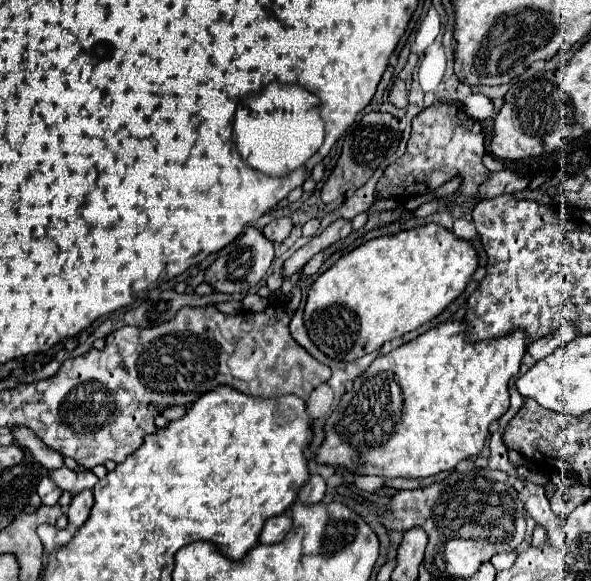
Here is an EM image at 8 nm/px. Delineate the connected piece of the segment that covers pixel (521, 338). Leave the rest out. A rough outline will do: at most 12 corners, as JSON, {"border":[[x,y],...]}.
{"border":[[447,320],[377,360],[317,462],[425,478],[485,446],[527,334]]}

